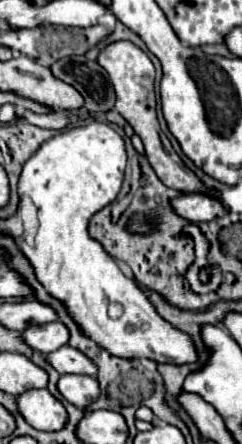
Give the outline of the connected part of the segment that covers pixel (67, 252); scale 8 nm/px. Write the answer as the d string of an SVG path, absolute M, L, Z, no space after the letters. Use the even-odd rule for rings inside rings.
M92 121L44 141L24 163L18 179L18 195L28 195L34 201L40 227L32 243L18 239L18 247L24 251L42 287L54 299L62 301L74 323L98 347L124 359L144 357L158 363L194 363L198 353L192 339L166 323L136 281L88 235L90 217L116 199L124 169L124 141L106 123ZM110 303L122 305L120 317L110 317Z

